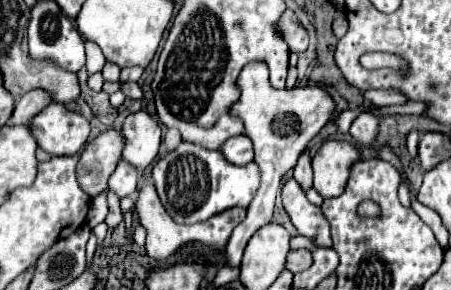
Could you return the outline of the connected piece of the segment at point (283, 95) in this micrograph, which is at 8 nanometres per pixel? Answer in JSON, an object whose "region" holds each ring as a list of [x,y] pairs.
{"region":[[[250,63],[240,73],[236,85],[240,91],[240,97],[234,105],[230,105],[230,115],[242,119],[246,135],[254,143],[254,161],[258,163],[262,171],[262,183],[254,197],[254,201],[248,207],[246,219],[232,231],[232,237],[226,245],[226,267],[238,267],[242,259],[242,251],[248,243],[248,239],[266,223],[272,221],[274,213],[274,201],[282,187],[284,175],[288,175],[298,155],[306,149],[306,145],[316,137],[316,133],[330,121],[334,113],[334,101],[332,97],[320,89],[320,87],[292,87],[292,89],[274,89],[268,83],[268,69],[262,63]]]}

